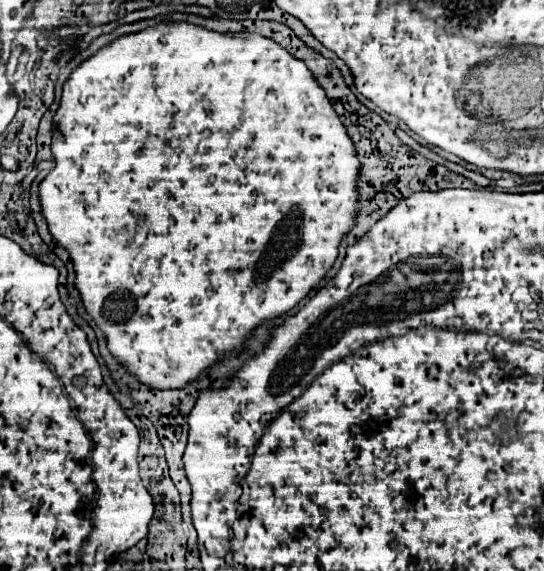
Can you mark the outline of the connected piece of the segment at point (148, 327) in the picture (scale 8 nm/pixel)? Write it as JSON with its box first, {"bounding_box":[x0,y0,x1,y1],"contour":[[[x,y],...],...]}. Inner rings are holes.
{"bounding_box":[39,21,361,389],"contour":[[[161,21],[155,27],[117,37],[115,41],[111,41],[109,45],[105,45],[97,53],[93,53],[89,59],[85,59],[81,65],[77,65],[73,69],[71,77],[65,81],[61,103],[59,103],[55,115],[53,115],[51,153],[53,153],[53,159],[55,159],[55,167],[39,183],[39,203],[41,203],[41,213],[43,213],[43,217],[45,217],[47,225],[49,225],[49,233],[55,237],[55,241],[61,247],[65,247],[69,251],[69,257],[71,257],[73,267],[75,267],[75,289],[81,295],[85,311],[95,319],[97,327],[103,331],[103,335],[107,339],[109,353],[127,369],[127,373],[135,375],[149,389],[183,389],[185,385],[197,381],[199,375],[205,369],[209,369],[217,361],[221,361],[223,355],[227,355],[227,353],[239,355],[245,349],[251,333],[261,323],[271,321],[271,319],[291,311],[325,277],[325,273],[333,267],[333,263],[337,259],[339,243],[353,229],[353,225],[357,221],[357,215],[359,215],[359,185],[357,183],[359,183],[359,177],[361,177],[361,161],[359,161],[359,155],[357,155],[353,139],[347,135],[347,129],[341,123],[337,111],[333,109],[325,89],[315,81],[315,77],[307,69],[307,65],[303,61],[299,61],[297,57],[293,57],[291,53],[287,53],[285,47],[281,47],[279,43],[275,43],[269,37],[263,37],[259,33],[247,33],[247,31],[245,33],[219,33],[219,31],[211,31],[211,29],[205,29],[205,27],[187,23],[187,21],[179,21],[179,23]]]}

